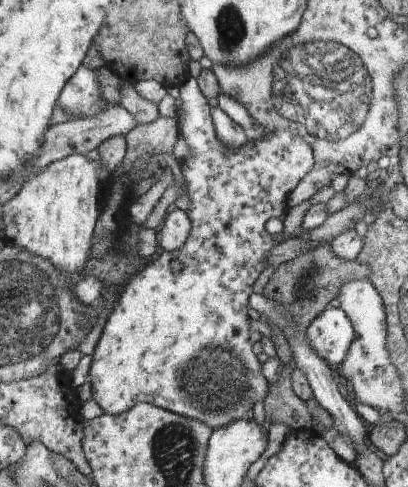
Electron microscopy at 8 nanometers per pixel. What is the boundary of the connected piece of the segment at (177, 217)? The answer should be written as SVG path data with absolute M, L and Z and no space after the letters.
M176 208L167 214L163 224L157 231L157 245L159 250L181 250L191 234L191 220L187 212Z

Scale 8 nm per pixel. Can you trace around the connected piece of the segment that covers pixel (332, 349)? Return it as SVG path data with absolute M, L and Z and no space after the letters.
M328 305L322 314L319 314L313 319L313 322L311 322L306 332L307 336L309 336L309 342L313 344L313 348L315 348L315 350L319 352L319 355L323 356L329 364L333 364L333 366L345 362L345 358L348 357L349 350L352 349L353 342L355 342L357 338L356 327L341 306L333 308L333 306Z

